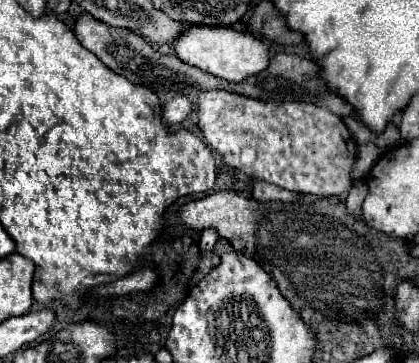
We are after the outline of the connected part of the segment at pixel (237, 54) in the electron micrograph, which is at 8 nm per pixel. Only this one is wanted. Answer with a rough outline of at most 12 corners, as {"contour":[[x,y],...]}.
{"contour":[[191,26],[173,42],[185,64],[227,82],[265,70],[263,40]]}

